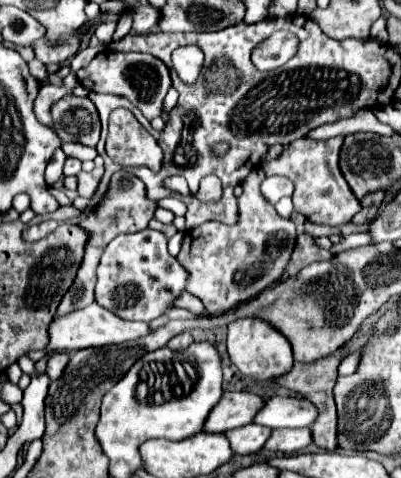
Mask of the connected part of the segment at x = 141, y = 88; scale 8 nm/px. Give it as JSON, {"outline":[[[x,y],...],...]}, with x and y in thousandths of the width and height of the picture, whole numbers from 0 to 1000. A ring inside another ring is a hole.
{"outline":[[[267,103],[267,107],[252,107],[247,115],[237,115],[237,123],[217,140],[197,144],[187,157],[192,157],[197,174],[222,190],[317,203],[337,224],[347,224],[357,232],[357,241],[367,249],[401,241],[406,207],[416,199],[416,186],[426,182],[426,161],[421,161],[416,136],[372,111],[297,111],[297,107]]]}

